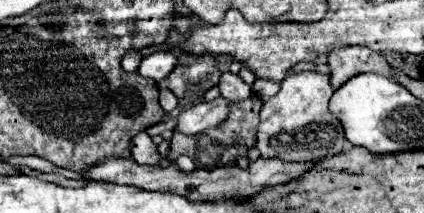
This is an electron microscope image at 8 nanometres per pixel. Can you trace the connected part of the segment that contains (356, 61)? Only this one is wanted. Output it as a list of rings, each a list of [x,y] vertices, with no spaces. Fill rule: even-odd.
[[[366,46],[336,48],[328,56],[328,64],[330,64],[330,76],[332,76],[334,88],[340,88],[352,76],[364,74],[364,72],[382,74],[396,80],[394,68],[386,62],[386,58],[382,54],[376,54],[374,50],[368,50]]]

